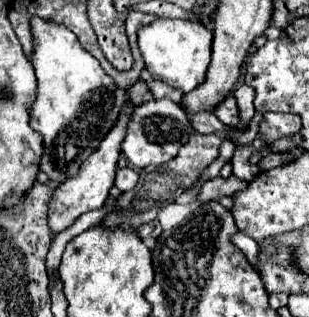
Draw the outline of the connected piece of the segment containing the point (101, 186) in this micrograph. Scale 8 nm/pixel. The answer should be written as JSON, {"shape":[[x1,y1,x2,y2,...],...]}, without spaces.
{"shape":[[137,82,131,86,129,90,129,104,125,106,125,110,121,112,115,128,105,136,105,140,101,142,99,150,93,152,81,166,79,174,75,178,67,178,65,182,61,182,53,196,51,196,51,202,49,202,49,226,51,226,51,234,59,234,63,232,65,228,69,228,81,214,89,212,89,210,97,210,103,206,103,202,107,200,109,196,109,190,113,186,113,180,115,180,115,170,117,170,117,160,119,160,119,154,121,154,121,142,123,142,123,132,127,128,127,118,131,114,131,110,135,106,139,106,141,102,145,102,145,98,149,98,149,90,143,82]]}

